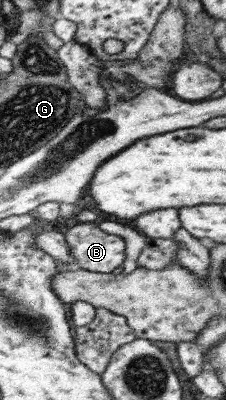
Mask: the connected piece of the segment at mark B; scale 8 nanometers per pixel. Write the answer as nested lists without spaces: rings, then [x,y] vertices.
[[[97,221],[77,223],[66,231],[76,268],[86,274],[111,273],[122,267],[124,241],[104,232]]]

